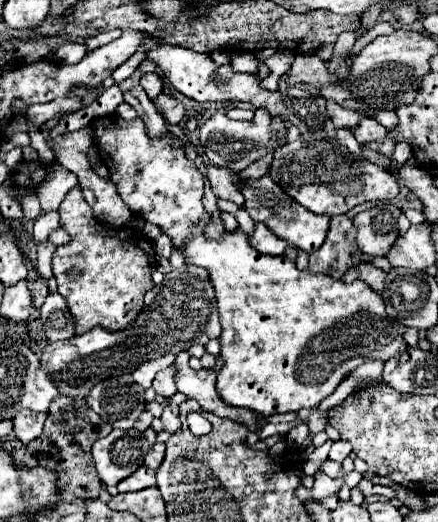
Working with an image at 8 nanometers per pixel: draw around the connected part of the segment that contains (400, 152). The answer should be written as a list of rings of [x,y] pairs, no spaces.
[[[401,142],[396,144],[395,150],[392,154],[392,159],[400,164],[404,164],[412,156],[412,147],[408,142]]]

